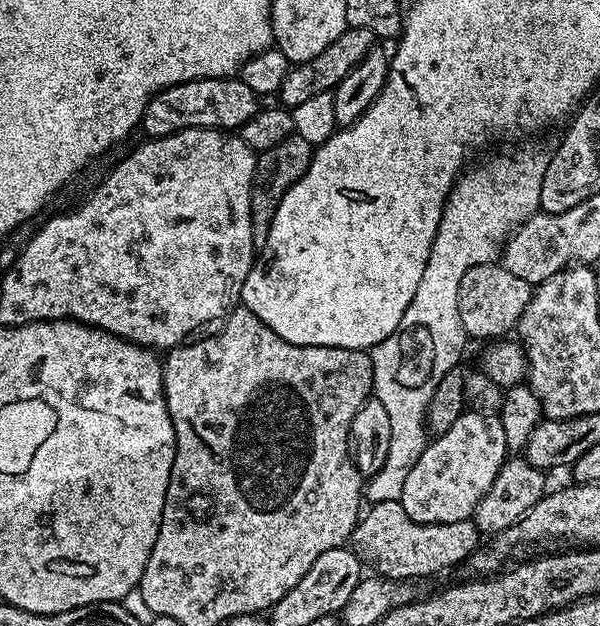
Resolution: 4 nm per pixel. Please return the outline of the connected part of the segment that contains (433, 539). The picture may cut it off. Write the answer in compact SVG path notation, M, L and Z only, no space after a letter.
M399 501L372 503L356 523L351 537L351 548L360 561L371 564L380 577L395 581L417 580L419 576L431 576L457 564L462 565L481 544L481 535L472 519L454 521L451 524L421 525L412 519Z

